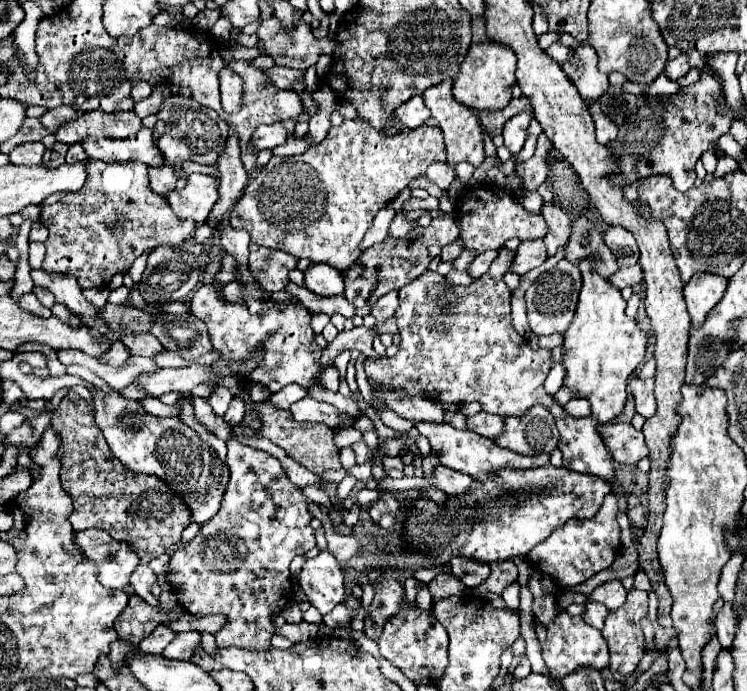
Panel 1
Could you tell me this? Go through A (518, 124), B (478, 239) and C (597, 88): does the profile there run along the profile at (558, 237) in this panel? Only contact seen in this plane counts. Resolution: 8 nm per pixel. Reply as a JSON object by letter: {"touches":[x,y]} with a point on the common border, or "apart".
{"A":"apart","B":{"touches":[546,224]},"C":"apart"}

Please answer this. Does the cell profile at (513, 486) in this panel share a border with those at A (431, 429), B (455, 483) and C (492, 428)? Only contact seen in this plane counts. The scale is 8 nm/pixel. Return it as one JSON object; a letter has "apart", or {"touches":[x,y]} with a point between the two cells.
{"A":{"touches":[511,468]},"B":{"touches":[463,492]},"C":"apart"}

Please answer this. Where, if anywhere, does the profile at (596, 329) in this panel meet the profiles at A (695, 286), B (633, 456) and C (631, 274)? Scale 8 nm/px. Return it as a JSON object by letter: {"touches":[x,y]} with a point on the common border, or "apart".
{"A":"apart","B":{"touches":[605,422]},"C":{"touches":[612,285]}}

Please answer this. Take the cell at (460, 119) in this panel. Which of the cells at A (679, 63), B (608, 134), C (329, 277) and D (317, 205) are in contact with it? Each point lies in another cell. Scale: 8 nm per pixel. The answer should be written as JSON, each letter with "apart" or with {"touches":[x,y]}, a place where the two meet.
{"A":"apart","B":"apart","C":"apart","D":{"touches":[444,142]}}

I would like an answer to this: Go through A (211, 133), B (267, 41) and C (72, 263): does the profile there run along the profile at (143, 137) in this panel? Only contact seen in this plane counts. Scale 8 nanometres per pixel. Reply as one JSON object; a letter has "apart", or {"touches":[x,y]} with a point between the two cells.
{"A":{"touches":[162,154]},"B":"apart","C":{"touches":[134,160]}}

